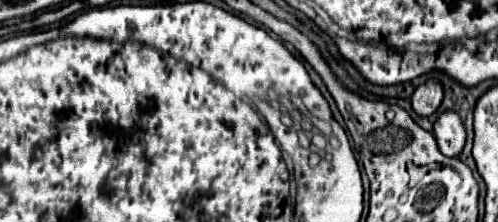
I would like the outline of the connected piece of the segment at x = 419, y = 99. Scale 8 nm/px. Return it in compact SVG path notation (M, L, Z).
M428 79L420 87L416 87L416 91L414 91L412 99L410 99L412 101L412 109L418 115L428 117L428 115L432 115L440 107L442 97L444 97L442 83L438 79Z

